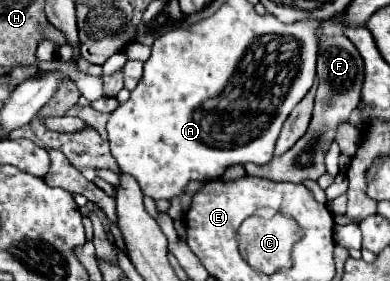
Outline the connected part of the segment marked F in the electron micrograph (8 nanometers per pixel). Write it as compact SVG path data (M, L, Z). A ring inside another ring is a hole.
M325 37L319 43L319 57L317 57L317 95L315 95L315 109L309 123L307 133L281 157L273 157L271 163L259 165L245 165L247 175L265 177L273 181L289 181L289 183L303 183L305 179L319 179L325 173L325 153L331 141L337 135L339 123L347 121L351 111L361 103L361 85L363 85L365 69L363 59L357 47L347 37Z

